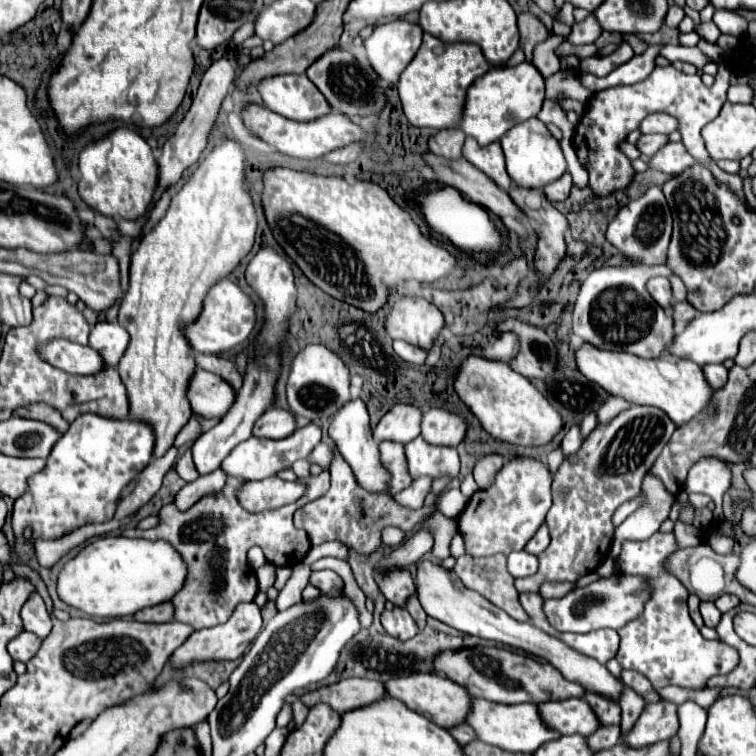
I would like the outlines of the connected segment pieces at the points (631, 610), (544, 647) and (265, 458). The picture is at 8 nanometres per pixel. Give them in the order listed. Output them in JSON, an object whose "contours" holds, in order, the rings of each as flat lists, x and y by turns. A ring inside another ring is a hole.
{"contours":[[[607,577,599,579,587,587,579,587,571,593,567,593,561,599,547,599,543,605,543,611,549,619,549,623,557,631,569,631,569,633,589,633,595,629,621,629,621,625,627,625,627,621,633,621,639,617,639,611,643,611,643,605,651,597,651,585,649,581,643,581,643,577]],[[421,561,417,565,417,575,415,575,415,583,417,583,417,597,421,601,421,607,425,609,425,613,429,617,435,617,443,623,447,623,449,627,467,633,467,635,475,635,487,641,495,641,495,643,503,643,509,647,517,647,533,657,545,659,549,665,557,667,565,679,575,681,579,685,583,685,585,691,591,693,599,693,601,697,607,697,609,701,619,703,621,695,623,695,623,681,613,677,605,665,597,663,595,659,587,657,587,655,579,655,579,651,567,647,563,641,559,641,557,637,551,637,547,633,543,633,541,629,533,627,531,623,521,623,513,617,509,617,503,609,491,605,491,601,487,601,485,597,481,597,479,593,467,589,459,577,455,577,455,573,451,573,449,569,443,569,437,563,431,561]],[[313,423,299,427,293,435,285,437,285,439,261,439,261,437,249,437,247,441,239,443,233,453,223,461,221,469,227,475,235,475,235,477,243,477,245,481,255,481,255,479,267,479,277,475,283,469,289,469,297,459,307,459,311,455,311,449,315,449,315,445,321,441,321,429]]]}

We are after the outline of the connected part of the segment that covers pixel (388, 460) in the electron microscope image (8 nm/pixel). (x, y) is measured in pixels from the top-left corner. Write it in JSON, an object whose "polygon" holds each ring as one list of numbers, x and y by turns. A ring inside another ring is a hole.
{"polygon":[[381,441,379,445,381,451,381,461,383,465,391,471,393,481,391,489,393,493,399,493,407,485,411,485,411,475,407,473,407,457,405,457,405,445,399,445,395,441]]}

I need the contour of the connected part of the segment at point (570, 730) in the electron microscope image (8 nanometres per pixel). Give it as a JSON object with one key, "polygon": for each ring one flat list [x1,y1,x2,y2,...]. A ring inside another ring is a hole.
{"polygon":[[563,699,539,705,539,715,561,735,591,735,599,729,599,719,583,699]]}

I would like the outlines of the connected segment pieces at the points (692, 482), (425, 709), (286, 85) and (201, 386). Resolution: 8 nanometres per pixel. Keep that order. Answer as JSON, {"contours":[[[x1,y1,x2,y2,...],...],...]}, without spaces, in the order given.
{"contours":[[[703,457,699,459,683,483,687,493,705,493,713,499,715,509,714,520,723,519,723,493,731,487,731,467,719,457]],[[413,673,411,677,395,677,385,683,385,689,387,689,389,697,403,701,409,709,419,711,421,715,429,717,429,721,433,721,445,729,463,723,469,713,471,695,461,685,455,685,453,681,449,681,447,677,437,675,437,673]],[[305,73,269,77,257,85,257,91,267,109,293,121,311,121,329,113,327,99]],[[195,369,195,377,191,377,191,387,187,389,187,399,191,405,191,411,203,419,221,419,231,405,235,403,235,393,227,381,223,381,219,375,213,375,203,369]]]}

